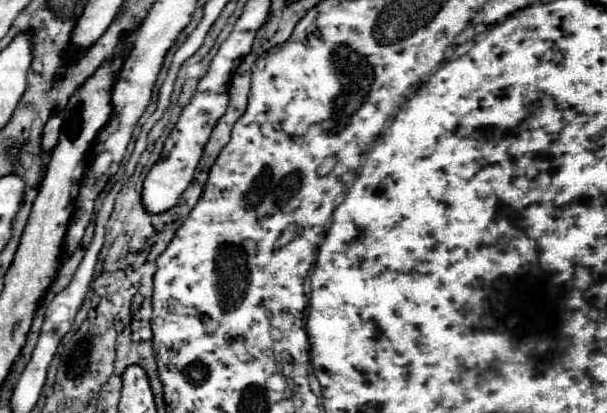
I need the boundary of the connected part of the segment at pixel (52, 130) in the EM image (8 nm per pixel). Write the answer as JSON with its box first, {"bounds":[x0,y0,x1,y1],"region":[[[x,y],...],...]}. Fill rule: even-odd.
{"bounds":[43,111,61,153],"region":[[[53,111],[53,119],[49,119],[49,123],[45,125],[45,131],[43,131],[43,149],[47,153],[51,153],[53,147],[57,145],[59,129],[61,129],[61,113]]]}

